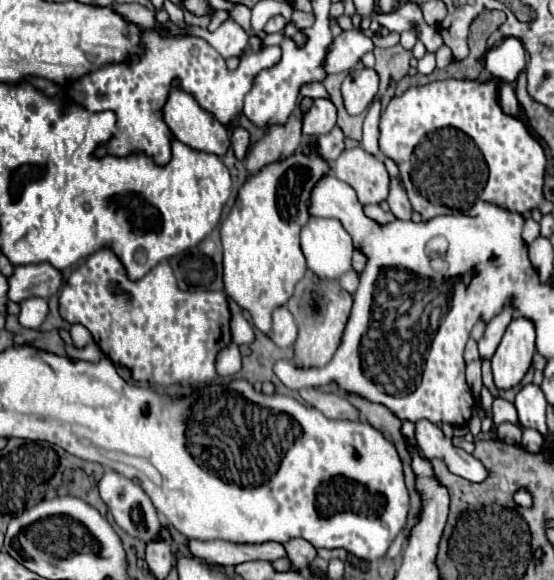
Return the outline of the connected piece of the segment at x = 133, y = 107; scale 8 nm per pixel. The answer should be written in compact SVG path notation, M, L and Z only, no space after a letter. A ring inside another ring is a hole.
M141 30L141 48L143 52L139 56L119 64L105 64L77 80L71 80L63 88L67 104L79 104L89 112L111 110L117 116L113 136L95 150L97 158L107 154L123 158L141 152L153 158L157 166L165 166L171 160L173 134L163 120L163 106L173 80L177 80L181 90L191 94L203 110L227 126L241 114L243 98L251 90L253 76L259 70L277 64L281 58L281 48L269 46L241 58L241 64L235 70L227 70L225 58L221 58L221 54L217 54L217 50L203 38L163 36L159 30Z

